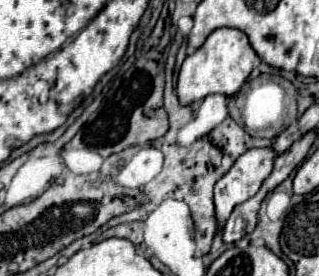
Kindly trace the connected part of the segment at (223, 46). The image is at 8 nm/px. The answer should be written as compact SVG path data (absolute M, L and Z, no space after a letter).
M218 28L214 30L206 42L190 56L186 56L186 60L182 62L182 68L178 72L178 84L176 84L176 92L180 98L180 104L192 104L196 100L202 100L208 94L226 94L232 96L240 90L240 86L246 82L246 78L250 76L252 68L256 66L258 56L254 52L254 48L250 46L248 36L242 30L236 28Z

